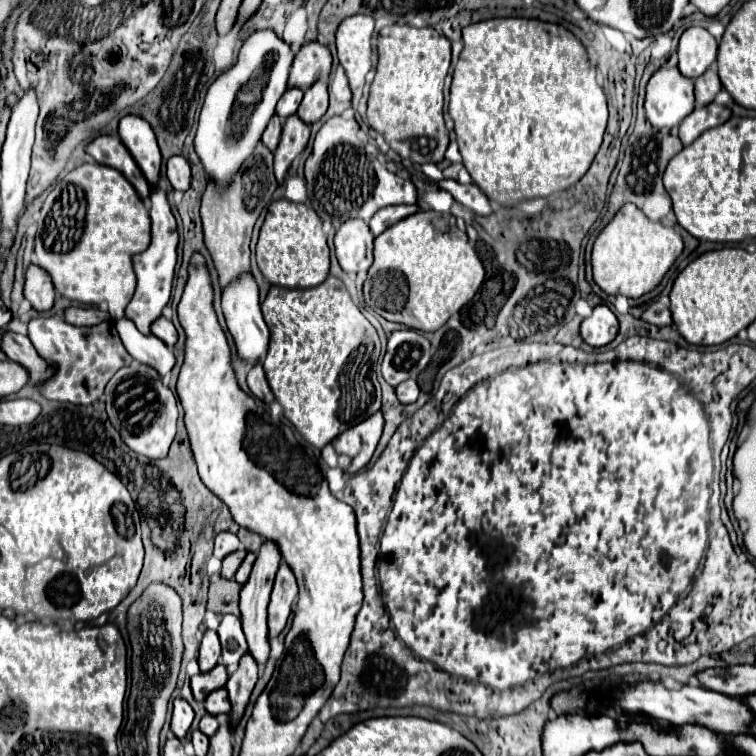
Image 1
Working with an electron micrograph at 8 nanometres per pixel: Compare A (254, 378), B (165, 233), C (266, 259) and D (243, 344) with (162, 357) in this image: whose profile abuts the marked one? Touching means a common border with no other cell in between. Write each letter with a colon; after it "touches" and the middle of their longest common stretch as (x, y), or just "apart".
A: apart
B: touches (136, 327)
C: apart
D: apart

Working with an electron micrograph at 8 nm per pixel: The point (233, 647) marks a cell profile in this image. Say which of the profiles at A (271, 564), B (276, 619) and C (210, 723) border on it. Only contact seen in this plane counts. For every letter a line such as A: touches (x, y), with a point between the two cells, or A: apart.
A: touches (244, 634)
B: apart
C: apart

